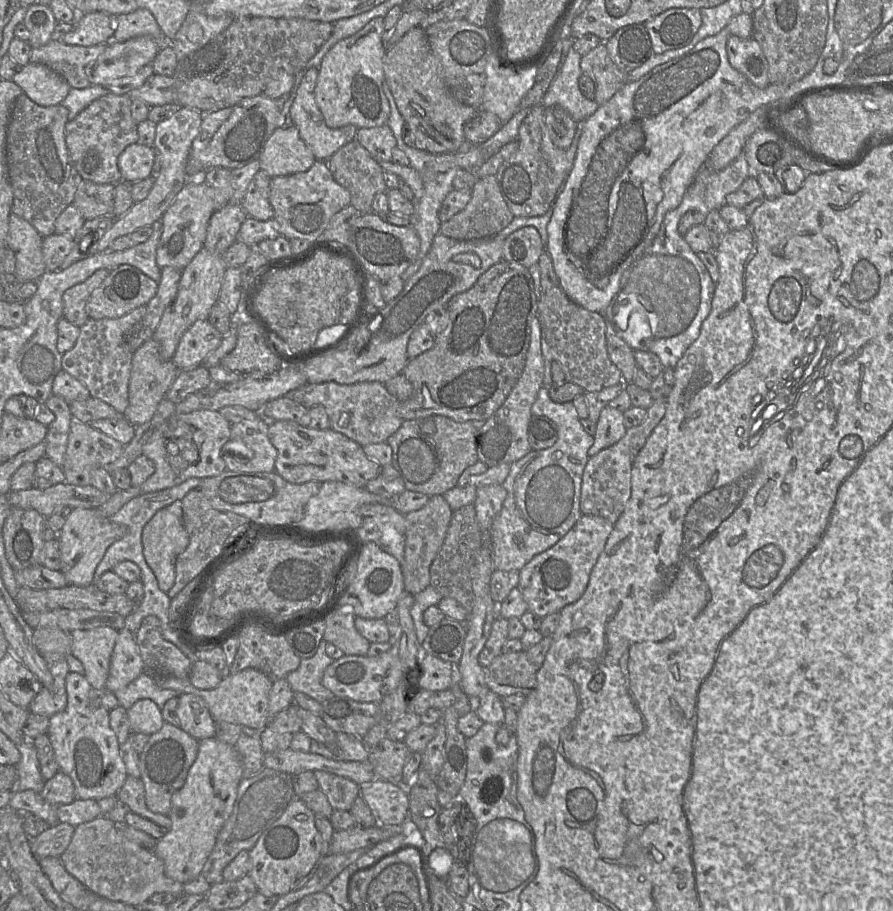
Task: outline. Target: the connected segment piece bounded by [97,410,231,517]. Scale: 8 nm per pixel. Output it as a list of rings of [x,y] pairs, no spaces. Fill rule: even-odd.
[[[197,410],[173,415],[152,433],[142,448],[142,455],[154,464],[154,473],[139,487],[116,491],[97,508],[99,513],[110,517],[139,495],[174,487],[189,478],[204,479],[220,475],[226,470],[221,449],[230,433],[231,424],[218,411]]]

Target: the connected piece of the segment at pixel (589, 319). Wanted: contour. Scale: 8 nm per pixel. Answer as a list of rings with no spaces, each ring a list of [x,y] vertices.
[[[561,287],[543,291],[538,301],[538,315],[541,335],[550,347],[553,360],[560,363],[565,379],[583,388],[585,392],[600,391],[622,382],[620,370],[610,360],[606,347],[606,318],[603,313],[589,311],[574,303]]]

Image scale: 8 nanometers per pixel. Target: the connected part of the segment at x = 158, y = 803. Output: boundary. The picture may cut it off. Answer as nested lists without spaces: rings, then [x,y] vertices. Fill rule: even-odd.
[[[164,722],[159,731],[150,735],[139,756],[140,778],[144,785],[146,806],[150,811],[169,814],[172,795],[184,785],[198,748],[197,739],[170,723]]]

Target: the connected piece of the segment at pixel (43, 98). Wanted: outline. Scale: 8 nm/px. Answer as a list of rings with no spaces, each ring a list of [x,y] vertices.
[[[40,63],[23,66],[12,81],[28,98],[44,107],[62,103],[71,89],[64,78]]]

